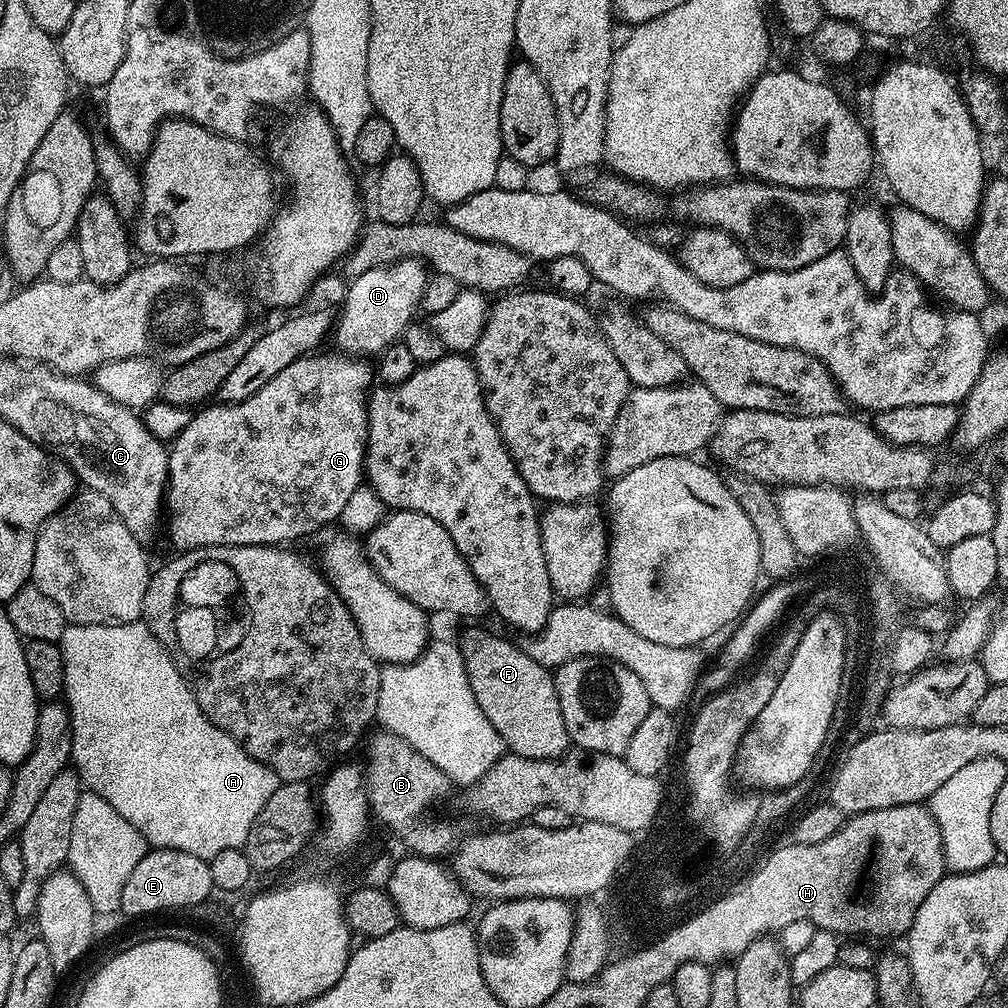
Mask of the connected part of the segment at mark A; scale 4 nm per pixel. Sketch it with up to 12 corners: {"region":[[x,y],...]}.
{"region":[[144,622],[68,624],[81,785],[153,849],[243,848],[281,780]]}

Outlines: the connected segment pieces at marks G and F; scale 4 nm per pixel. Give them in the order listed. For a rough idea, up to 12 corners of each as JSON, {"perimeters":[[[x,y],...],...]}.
{"perimeters":[[[309,354],[171,441],[176,550],[280,546],[365,479],[364,358]],[[484,628],[458,645],[511,755],[569,751],[549,669]]]}

